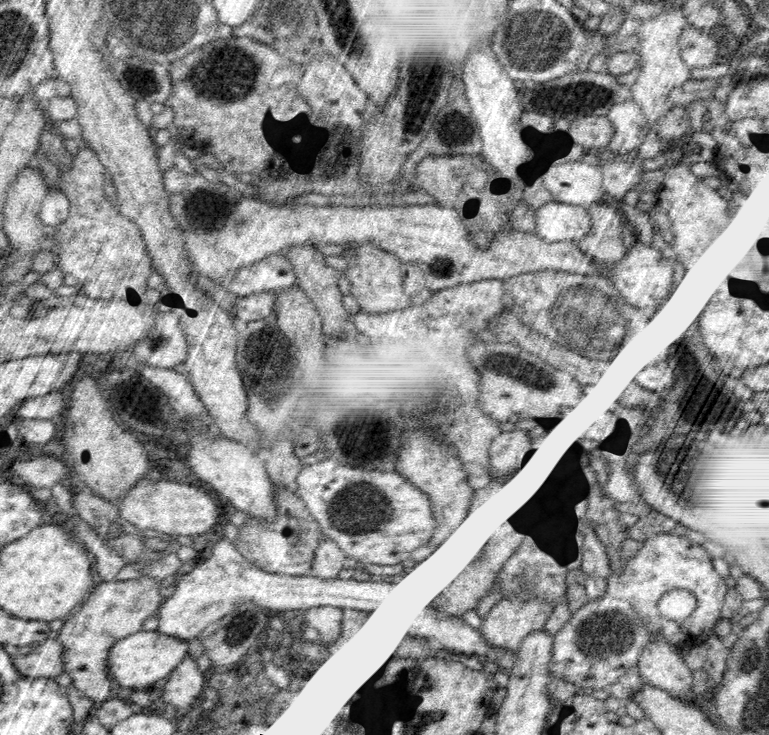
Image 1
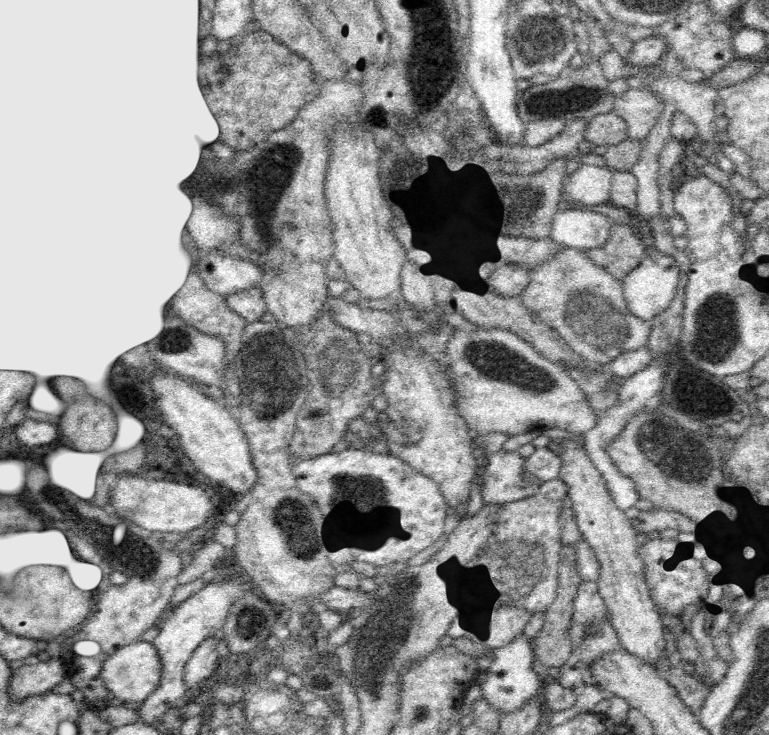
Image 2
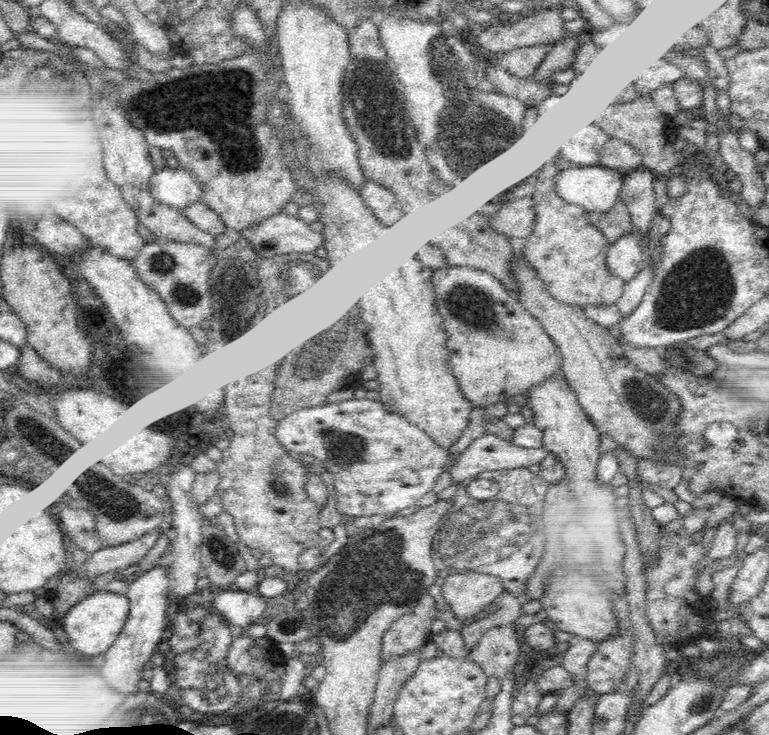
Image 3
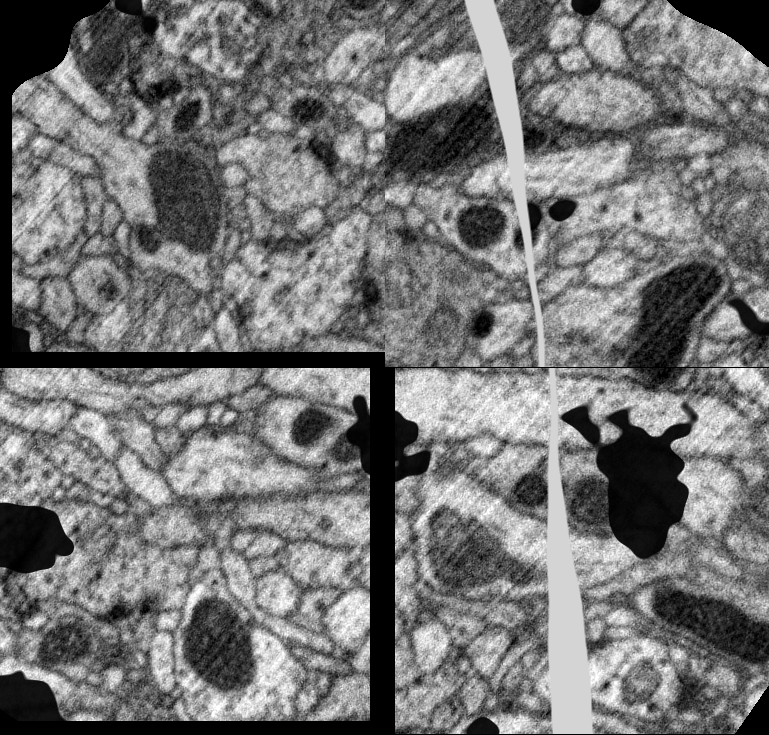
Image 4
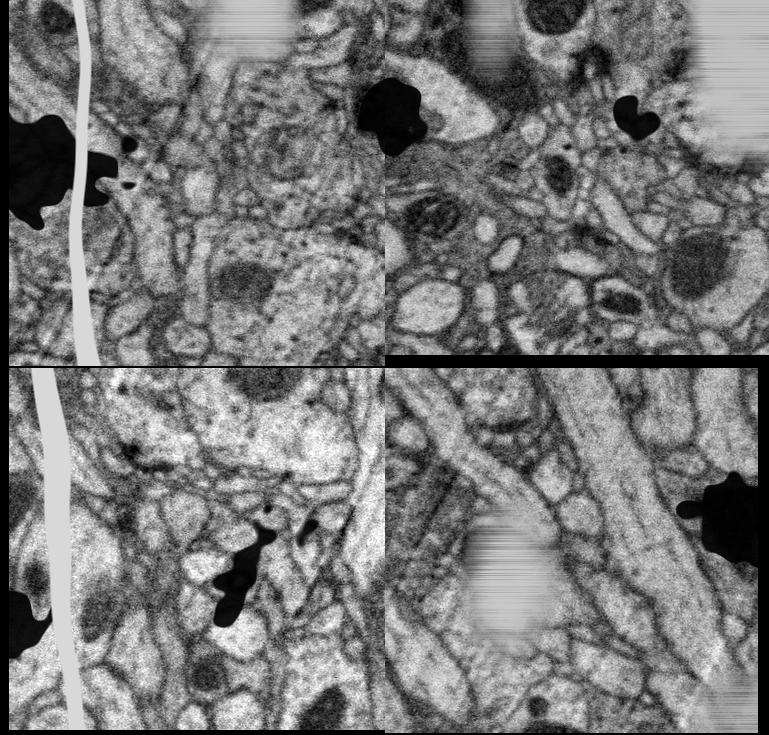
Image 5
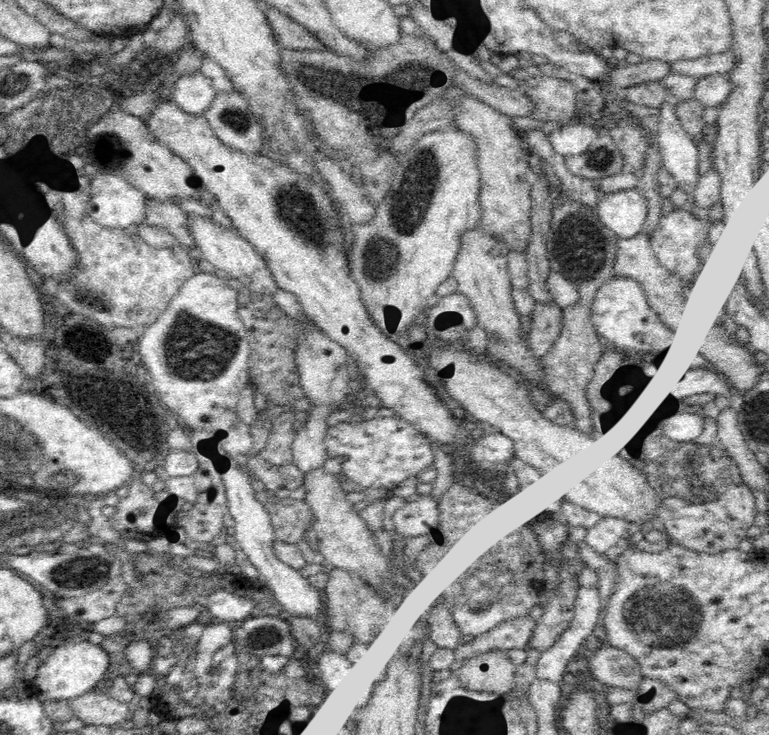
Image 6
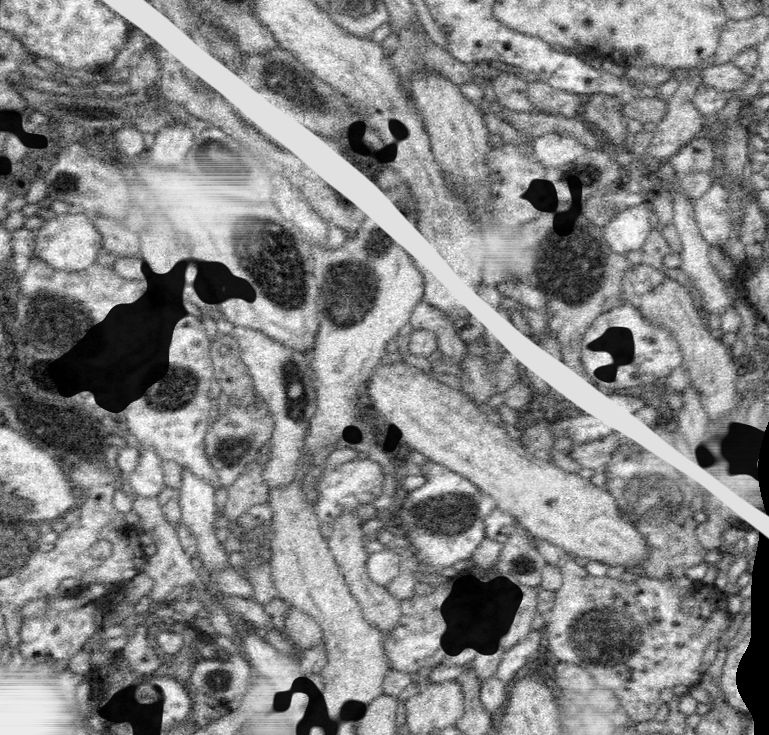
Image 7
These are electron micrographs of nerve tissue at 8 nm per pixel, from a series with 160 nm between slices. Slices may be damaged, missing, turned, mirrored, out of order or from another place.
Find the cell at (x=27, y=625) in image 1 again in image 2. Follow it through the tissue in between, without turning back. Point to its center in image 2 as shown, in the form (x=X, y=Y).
(x=13, y=648)

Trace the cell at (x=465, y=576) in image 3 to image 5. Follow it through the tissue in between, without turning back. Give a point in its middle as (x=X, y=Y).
(x=62, y=332)

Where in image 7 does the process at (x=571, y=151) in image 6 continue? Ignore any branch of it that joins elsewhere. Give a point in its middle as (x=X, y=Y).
(x=553, y=151)

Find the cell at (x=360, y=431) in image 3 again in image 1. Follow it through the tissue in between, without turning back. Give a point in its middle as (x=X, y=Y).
(x=377, y=518)

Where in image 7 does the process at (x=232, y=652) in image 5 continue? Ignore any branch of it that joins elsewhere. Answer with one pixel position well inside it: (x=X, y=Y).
(x=627, y=233)

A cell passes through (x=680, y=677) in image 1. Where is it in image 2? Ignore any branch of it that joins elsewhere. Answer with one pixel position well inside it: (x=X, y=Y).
(x=621, y=580)

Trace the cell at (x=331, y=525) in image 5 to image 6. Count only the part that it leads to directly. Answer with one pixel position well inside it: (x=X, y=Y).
(x=713, y=91)

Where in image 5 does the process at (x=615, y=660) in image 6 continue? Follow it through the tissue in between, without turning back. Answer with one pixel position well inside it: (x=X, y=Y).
(x=182, y=339)

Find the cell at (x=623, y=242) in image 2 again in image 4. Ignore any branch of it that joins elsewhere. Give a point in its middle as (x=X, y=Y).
(x=308, y=613)

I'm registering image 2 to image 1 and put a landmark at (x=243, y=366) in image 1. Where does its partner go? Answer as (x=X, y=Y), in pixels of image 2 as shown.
(x=249, y=371)

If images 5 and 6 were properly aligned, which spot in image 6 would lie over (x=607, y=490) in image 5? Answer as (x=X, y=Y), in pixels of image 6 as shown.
(x=247, y=90)

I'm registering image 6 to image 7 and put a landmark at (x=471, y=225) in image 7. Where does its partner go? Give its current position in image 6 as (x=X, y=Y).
(x=485, y=198)

